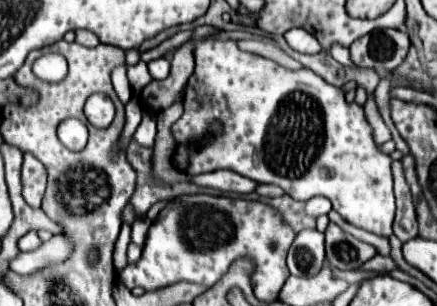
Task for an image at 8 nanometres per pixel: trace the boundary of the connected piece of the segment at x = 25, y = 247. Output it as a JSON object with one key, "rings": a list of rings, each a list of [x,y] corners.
{"rings":[[[30,231],[26,237],[22,237],[22,239],[18,241],[18,249],[20,249],[20,251],[32,251],[32,249],[36,249],[40,243],[42,243],[42,241],[38,239],[36,231]]]}

